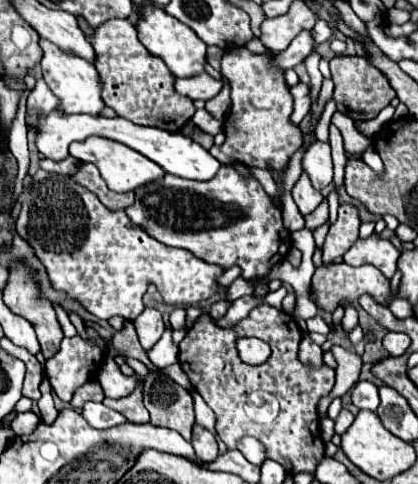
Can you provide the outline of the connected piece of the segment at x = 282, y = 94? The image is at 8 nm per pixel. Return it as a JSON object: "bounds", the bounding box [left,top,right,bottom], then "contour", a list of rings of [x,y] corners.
{"bounds":[210,47,302,173],"contour":[[[246,47],[226,51],[222,57],[222,77],[230,85],[230,115],[224,121],[226,141],[220,147],[212,147],[210,153],[222,165],[246,163],[248,167],[272,169],[280,173],[292,153],[302,145],[300,127],[290,123],[292,95],[284,83],[284,73],[270,69],[272,55],[252,55]]]}

